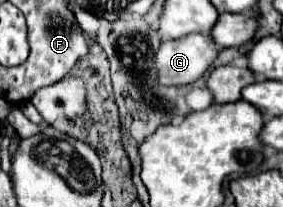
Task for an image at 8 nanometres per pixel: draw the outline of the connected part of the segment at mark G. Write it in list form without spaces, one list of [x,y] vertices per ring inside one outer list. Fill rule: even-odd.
[[[190,33],[176,41],[164,41],[154,55],[158,83],[166,87],[194,83],[214,63],[216,55],[218,47],[204,33]]]

